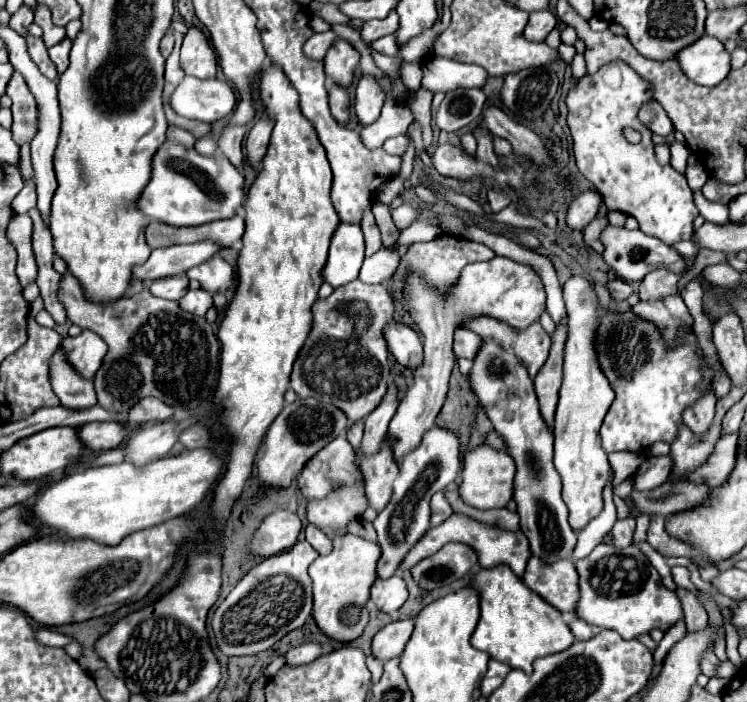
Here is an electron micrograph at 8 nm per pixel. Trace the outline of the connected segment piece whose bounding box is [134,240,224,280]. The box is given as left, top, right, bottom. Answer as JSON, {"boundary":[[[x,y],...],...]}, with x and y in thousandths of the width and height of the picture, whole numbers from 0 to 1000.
{"boundary":[[[270,342],[260,348],[238,348],[238,350],[225,350],[225,353],[212,353],[203,356],[201,368],[182,382],[182,393],[187,399],[214,399],[225,393],[241,393],[252,382],[260,382],[284,365],[295,362],[300,350],[284,342]]]}

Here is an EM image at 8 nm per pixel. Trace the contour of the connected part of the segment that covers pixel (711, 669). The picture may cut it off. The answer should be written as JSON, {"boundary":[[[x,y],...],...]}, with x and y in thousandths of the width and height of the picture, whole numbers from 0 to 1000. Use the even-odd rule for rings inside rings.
{"boundary":[[[946,926],[940,933],[940,940],[937,943],[938,959],[945,960],[948,966],[959,963],[959,952],[961,952],[961,946],[964,946],[964,940],[959,937],[956,929],[953,926]]]}

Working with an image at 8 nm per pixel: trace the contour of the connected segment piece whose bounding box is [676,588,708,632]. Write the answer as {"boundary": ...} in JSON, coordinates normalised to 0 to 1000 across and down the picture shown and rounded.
{"boundary":[[[905,838],[905,846],[908,846],[908,852],[913,858],[913,866],[916,866],[916,875],[918,875],[916,886],[918,886],[920,899],[942,897],[948,892],[948,875],[942,863],[937,863],[937,858],[932,855],[932,849],[924,840]]]}

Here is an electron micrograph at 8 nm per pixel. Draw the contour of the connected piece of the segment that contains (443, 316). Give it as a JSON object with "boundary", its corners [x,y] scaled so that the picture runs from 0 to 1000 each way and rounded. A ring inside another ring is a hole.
{"boundary":[[[664,365],[653,373],[627,376],[608,413],[597,422],[586,422],[584,416],[578,416],[568,405],[562,390],[557,393],[546,387],[544,442],[562,464],[568,487],[568,513],[554,527],[554,544],[535,564],[533,584],[519,607],[519,630],[525,638],[525,650],[533,661],[544,647],[552,644],[552,638],[560,638],[568,615],[573,615],[581,607],[584,590],[594,575],[602,530],[610,516],[610,507],[605,501],[605,479],[608,470],[616,464],[616,459],[651,447],[683,462],[685,467],[704,467],[707,462],[723,456],[728,439],[731,439],[731,416],[723,393],[707,376],[696,376],[675,365]]]}

